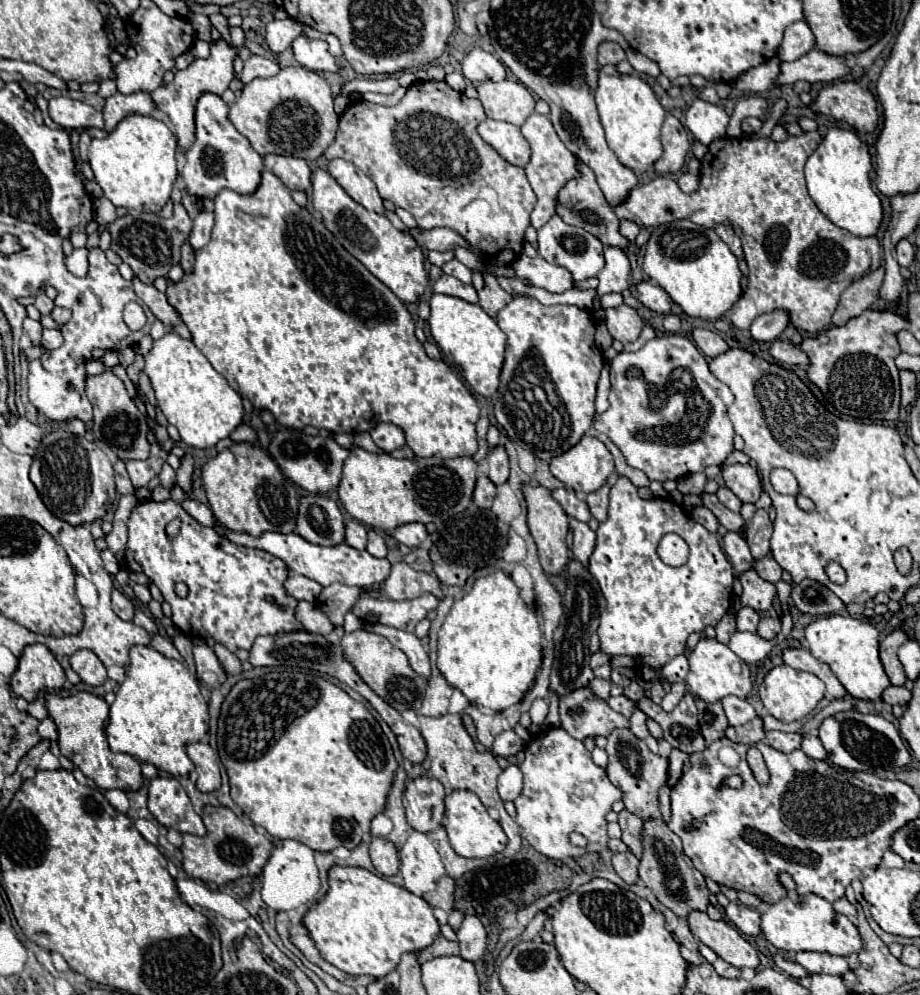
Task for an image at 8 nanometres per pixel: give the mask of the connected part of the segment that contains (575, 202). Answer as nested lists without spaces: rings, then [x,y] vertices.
[[[579,162],[579,170],[581,170],[581,178],[569,180],[561,190],[559,190],[559,204],[557,204],[557,214],[573,226],[579,226],[587,232],[593,234],[595,228],[595,236],[601,240],[601,244],[605,246],[615,246],[615,248],[629,248],[631,242],[621,234],[619,230],[619,218],[613,214],[613,208],[609,206],[609,202],[605,200],[601,188],[595,182],[595,174],[583,164]]]

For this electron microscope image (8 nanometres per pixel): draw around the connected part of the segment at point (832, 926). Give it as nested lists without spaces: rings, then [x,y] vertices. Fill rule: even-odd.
[[[787,894],[787,898],[771,904],[761,916],[761,930],[769,944],[783,952],[799,952],[799,950],[813,950],[813,952],[829,952],[837,956],[857,954],[863,946],[857,926],[843,914],[837,914],[825,898],[817,894],[797,896]],[[801,902],[801,904],[797,904]]]

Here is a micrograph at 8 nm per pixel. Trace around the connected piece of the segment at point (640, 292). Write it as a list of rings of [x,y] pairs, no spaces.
[[[637,282],[635,284],[635,296],[639,302],[643,302],[649,310],[655,310],[655,312],[663,312],[667,314],[671,310],[671,304],[669,304],[669,296],[663,288],[659,286],[653,286],[649,282]]]

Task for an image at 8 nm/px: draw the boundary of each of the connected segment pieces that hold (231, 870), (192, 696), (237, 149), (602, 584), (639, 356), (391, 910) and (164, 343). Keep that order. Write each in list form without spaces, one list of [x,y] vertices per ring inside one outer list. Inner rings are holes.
[[[205,806],[201,818],[205,822],[207,836],[201,838],[195,834],[183,834],[183,870],[191,878],[223,886],[237,878],[257,876],[261,872],[273,848],[271,840],[267,840],[263,834],[257,834],[257,830],[251,824],[243,824],[233,814],[233,810],[225,806]]]
[[[133,646],[129,658],[131,664],[125,674],[127,678],[115,694],[115,702],[111,704],[111,714],[107,724],[107,740],[111,750],[131,754],[139,762],[151,762],[159,770],[165,770],[171,776],[189,776],[195,770],[195,764],[187,756],[185,748],[187,744],[199,742],[209,728],[209,708],[205,698],[201,696],[197,678],[189,672],[185,664],[165,658],[151,646]]]
[[[205,92],[195,106],[195,142],[187,150],[187,164],[181,172],[189,194],[197,198],[215,198],[219,190],[229,188],[239,194],[251,194],[261,178],[261,156],[253,150],[249,140],[231,124],[229,106],[221,96]]]
[[[617,478],[611,486],[609,496],[609,518],[597,528],[597,546],[589,558],[589,572],[599,582],[599,588],[607,600],[605,610],[599,618],[599,640],[601,650],[615,654],[631,654],[641,656],[645,664],[663,668],[677,654],[683,654],[685,640],[691,632],[703,632],[705,626],[715,626],[715,622],[727,612],[731,596],[733,596],[733,568],[727,556],[723,554],[715,534],[705,530],[701,524],[693,522],[689,512],[677,506],[667,498],[651,498],[643,500],[637,494],[637,488],[627,478]],[[675,532],[689,544],[689,560],[687,564],[673,568],[657,556],[657,544],[667,534]]]
[[[661,336],[657,340],[649,340],[637,352],[619,352],[611,360],[609,404],[609,410],[595,418],[595,430],[605,434],[621,450],[627,464],[645,472],[649,480],[679,480],[685,474],[703,472],[711,464],[721,466],[735,450],[735,432],[727,418],[727,408],[733,404],[733,394],[711,374],[701,350],[685,336]]]
[[[333,866],[329,870],[329,890],[303,916],[303,924],[323,960],[347,974],[375,978],[395,970],[403,952],[423,950],[439,934],[433,908],[423,898],[365,868],[351,866]]]
[[[167,332],[163,338],[153,342],[153,348],[145,356],[143,370],[153,384],[159,408],[169,424],[179,430],[181,442],[189,448],[211,448],[243,424],[245,410],[241,396],[209,364],[191,340]]]

